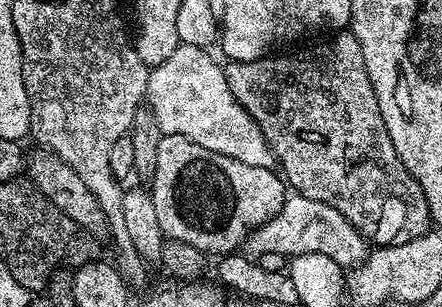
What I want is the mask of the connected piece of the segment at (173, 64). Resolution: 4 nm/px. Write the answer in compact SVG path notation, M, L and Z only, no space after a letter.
M178 46L175 52L171 52L171 56L167 56L167 60L163 60L163 64L152 67L148 71L149 78L147 77L147 105L150 110L155 112L155 120L159 120L159 128L162 135L166 134L178 134L183 136L187 140L195 140L195 144L200 144L202 148L211 148L211 152L219 152L219 156L231 156L231 160L243 160L243 164L255 164L256 166L268 166L274 165L275 159L273 157L273 151L269 149L267 140L263 136L261 129L257 127L257 121L249 115L242 106L237 103L235 96L231 92L231 88L227 84L225 79L225 72L222 63L216 62L215 59L209 55L208 49L200 46Z

